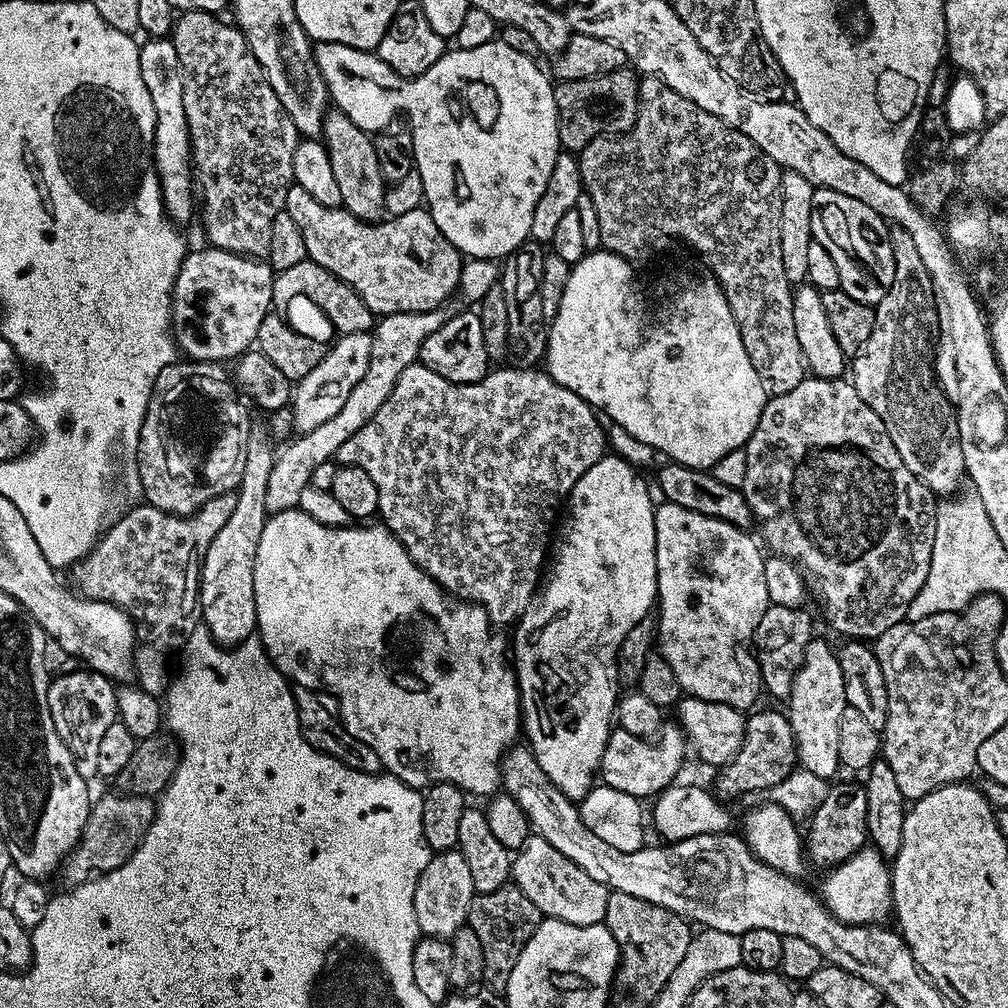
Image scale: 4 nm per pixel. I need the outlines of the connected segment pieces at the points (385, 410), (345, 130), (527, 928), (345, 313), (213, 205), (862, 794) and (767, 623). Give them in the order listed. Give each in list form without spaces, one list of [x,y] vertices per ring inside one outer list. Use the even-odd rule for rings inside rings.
[[[419,362],[406,366],[398,382],[394,382],[394,390],[390,390],[390,398],[382,402],[382,410],[378,410],[378,414],[374,414],[374,418],[370,418],[370,422],[366,422],[362,430],[358,430],[346,442],[342,442],[335,455],[335,459],[341,465],[358,466],[366,470],[366,474],[370,474],[374,486],[378,486],[379,519],[384,519],[381,520],[383,527],[399,538],[412,561],[426,574],[430,574],[430,578],[434,578],[434,582],[438,587],[443,588],[449,597],[484,607],[486,614],[496,626],[515,625],[526,610],[526,606],[530,606],[532,595],[538,591],[542,573],[546,568],[546,557],[550,552],[550,537],[558,520],[556,511],[559,508],[561,511],[578,478],[582,478],[582,474],[586,474],[586,470],[594,466],[594,462],[598,462],[606,455],[604,428],[600,425],[601,417],[591,404],[587,404],[578,394],[566,390],[566,386],[554,382],[547,371],[539,367],[511,367],[500,368],[497,372],[496,369],[489,371],[488,375],[473,384],[455,384],[434,374],[434,370]]]
[[[335,106],[329,107],[324,114],[324,125],[320,131],[320,136],[325,150],[328,151],[330,170],[334,170],[336,185],[342,193],[342,207],[350,214],[354,214],[354,218],[359,220],[379,222],[385,219],[384,193],[386,181],[382,170],[378,170],[378,150],[376,149],[375,139],[358,126],[354,126],[354,122],[350,122],[350,118],[346,118],[346,114],[342,114],[340,109]]]
[[[515,883],[503,884],[498,890],[490,890],[473,896],[468,911],[467,927],[478,934],[482,942],[482,954],[486,954],[483,983],[489,984],[496,994],[503,993],[510,982],[510,970],[518,962],[518,954],[530,942],[531,935],[538,930],[542,914],[526,894]]]
[[[306,259],[298,262],[298,266],[290,266],[290,270],[279,273],[272,281],[272,303],[277,309],[284,308],[288,300],[295,296],[301,296],[304,300],[309,300],[340,334],[358,334],[359,332],[371,332],[374,327],[374,313],[362,298],[342,278],[330,274],[322,266],[318,266],[313,260]]]
[[[180,12],[175,17],[170,33],[170,39],[174,50],[178,54],[178,66],[182,74],[182,106],[186,106],[186,122],[188,123],[188,139],[192,142],[192,165],[194,167],[194,180],[198,185],[198,200],[204,203],[204,232],[208,235],[207,243],[214,248],[221,248],[227,252],[233,252],[239,256],[251,256],[253,258],[266,258],[270,254],[270,226],[274,222],[274,214],[284,211],[286,194],[294,181],[294,150],[298,133],[294,122],[286,114],[282,102],[278,102],[278,94],[270,86],[262,66],[254,58],[254,54],[248,49],[246,38],[240,33],[235,23],[228,24],[219,15],[211,12]]]
[[[844,780],[841,784],[833,783],[828,789],[826,798],[822,798],[822,802],[818,806],[818,810],[813,812],[807,821],[808,832],[806,828],[806,856],[809,861],[812,860],[818,867],[823,870],[831,870],[837,864],[846,862],[854,854],[861,852],[869,843],[868,827],[866,826],[866,814],[868,803],[866,802],[866,790],[863,783],[855,784],[852,780]]]
[[[769,604],[766,614],[762,614],[762,622],[758,622],[754,651],[760,667],[760,682],[765,693],[768,692],[780,702],[787,701],[790,690],[794,686],[794,678],[804,661],[806,646],[814,639],[812,620],[804,613],[803,607],[791,608]]]

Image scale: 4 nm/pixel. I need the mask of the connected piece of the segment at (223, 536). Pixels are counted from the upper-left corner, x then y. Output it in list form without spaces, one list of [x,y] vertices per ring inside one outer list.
[[[253,423],[246,432],[240,482],[235,489],[234,514],[230,514],[230,519],[226,521],[226,526],[222,526],[222,530],[218,530],[218,535],[215,536],[214,542],[210,542],[200,567],[199,615],[202,617],[203,627],[208,629],[212,639],[221,646],[238,645],[257,631],[256,603],[254,602],[254,558],[256,557],[258,538],[262,538],[264,521],[270,515],[265,506],[266,486],[270,482],[270,470],[276,461],[277,449],[272,448],[274,440],[269,429],[265,425],[263,428],[262,425],[255,424]]]

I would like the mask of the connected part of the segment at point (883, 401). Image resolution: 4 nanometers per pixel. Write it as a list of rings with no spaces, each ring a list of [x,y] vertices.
[[[893,227],[890,231],[890,242],[894,250],[894,286],[890,286],[890,290],[886,294],[886,298],[882,298],[880,304],[875,305],[875,314],[873,330],[866,342],[863,342],[861,348],[851,357],[850,360],[850,382],[856,387],[856,393],[862,398],[862,402],[866,402],[866,406],[870,406],[870,410],[874,410],[874,414],[878,414],[878,418],[882,418],[882,422],[886,426],[886,430],[890,434],[890,442],[894,442],[894,450],[898,450],[898,454],[902,458],[902,462],[906,462],[906,470],[910,470],[910,474],[914,474],[920,481],[928,487],[933,494],[940,498],[948,498],[953,495],[961,487],[960,479],[965,479],[964,459],[962,458],[962,446],[960,445],[960,435],[958,434],[958,418],[956,410],[952,407],[952,403],[948,400],[944,387],[940,385],[940,379],[936,377],[936,337],[938,335],[938,314],[936,313],[936,303],[934,302],[934,290],[930,282],[930,274],[926,274],[926,266],[922,263],[922,258],[915,248],[910,234],[906,234],[906,230],[900,227]]]

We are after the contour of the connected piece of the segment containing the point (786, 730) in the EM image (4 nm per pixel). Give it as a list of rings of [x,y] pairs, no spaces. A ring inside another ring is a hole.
[[[783,711],[755,712],[744,721],[744,741],[738,754],[734,754],[734,758],[730,758],[728,764],[719,769],[720,777],[714,787],[717,797],[744,796],[747,792],[767,793],[798,767],[796,739],[787,715]]]

